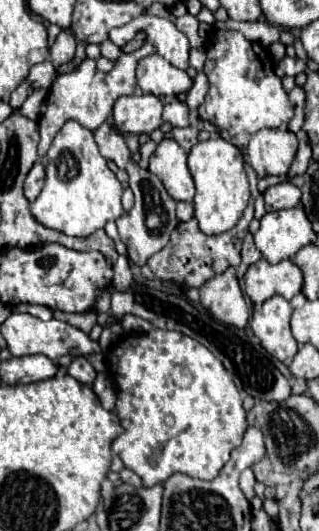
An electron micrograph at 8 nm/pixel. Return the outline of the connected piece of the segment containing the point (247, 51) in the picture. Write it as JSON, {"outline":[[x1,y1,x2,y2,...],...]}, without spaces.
{"outline":[[213,31,207,45,205,75,209,79,209,91,199,105,199,117,215,127,237,135,247,131,255,135,263,127,281,127,293,117,287,93,281,87,281,79,273,71,273,57,255,41,247,41,239,31]]}

